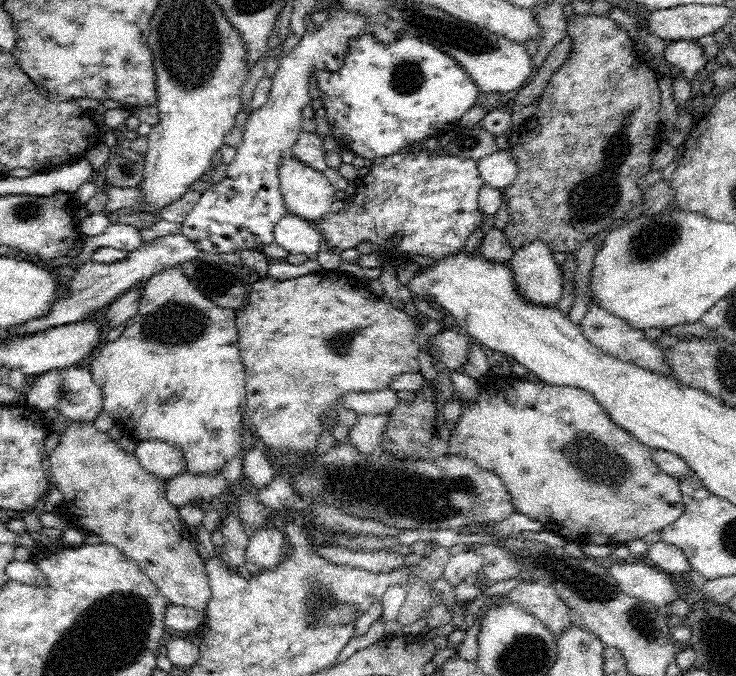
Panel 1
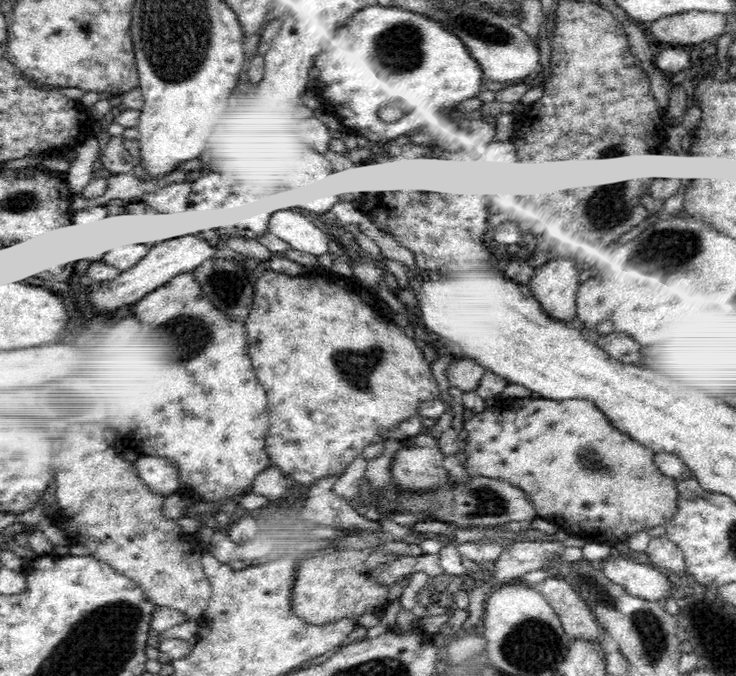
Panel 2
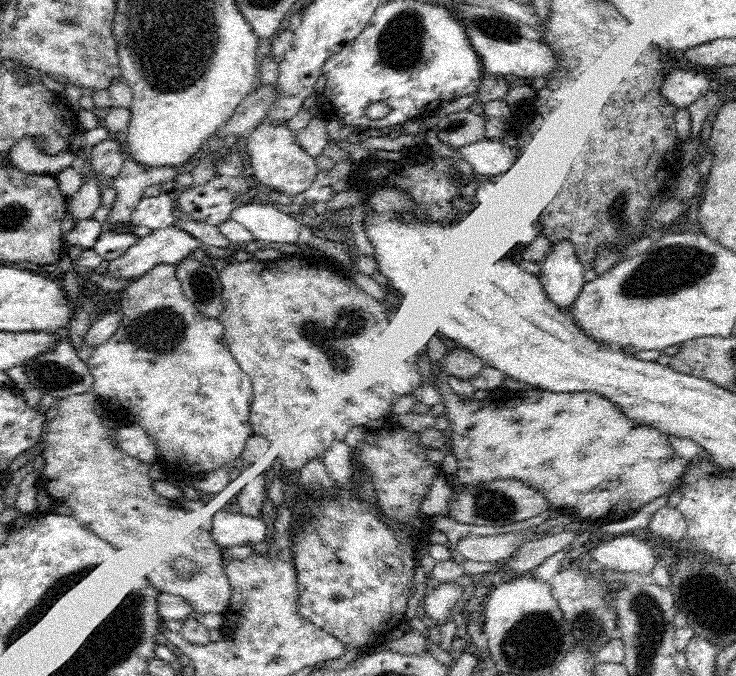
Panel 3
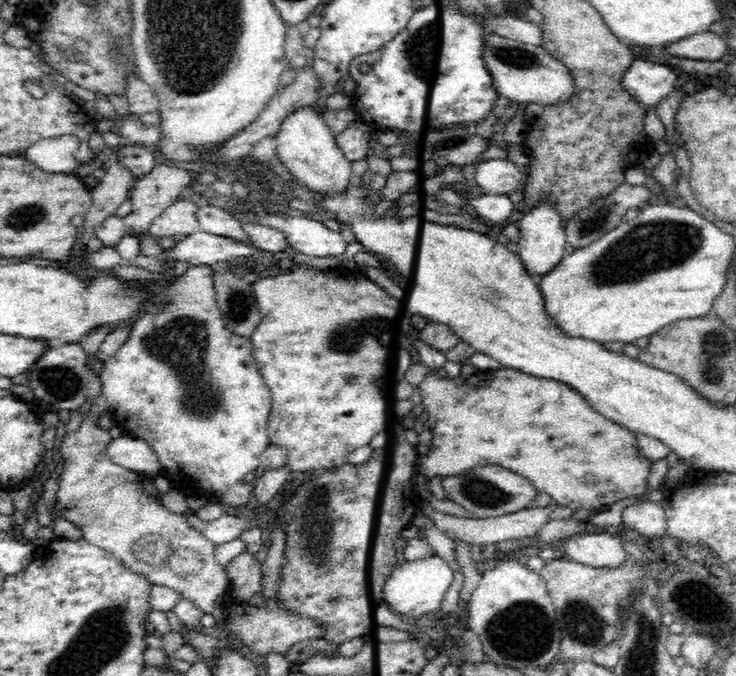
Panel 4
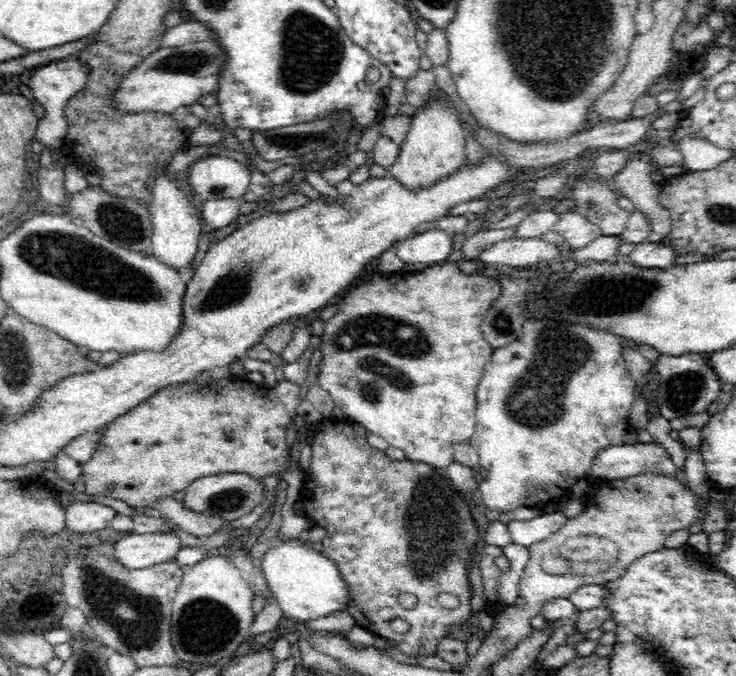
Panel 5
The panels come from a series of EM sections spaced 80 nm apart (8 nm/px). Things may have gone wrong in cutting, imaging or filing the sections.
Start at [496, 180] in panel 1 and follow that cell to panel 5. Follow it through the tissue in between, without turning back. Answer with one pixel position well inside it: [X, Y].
[212, 178]

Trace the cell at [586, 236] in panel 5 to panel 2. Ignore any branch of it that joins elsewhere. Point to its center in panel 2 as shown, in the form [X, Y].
[171, 202]

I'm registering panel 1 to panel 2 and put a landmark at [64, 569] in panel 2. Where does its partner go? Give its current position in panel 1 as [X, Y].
[69, 555]

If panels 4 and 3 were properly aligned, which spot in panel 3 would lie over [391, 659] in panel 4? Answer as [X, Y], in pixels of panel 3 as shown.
[417, 675]

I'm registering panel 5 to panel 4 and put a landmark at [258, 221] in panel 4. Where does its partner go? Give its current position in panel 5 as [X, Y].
[488, 229]

